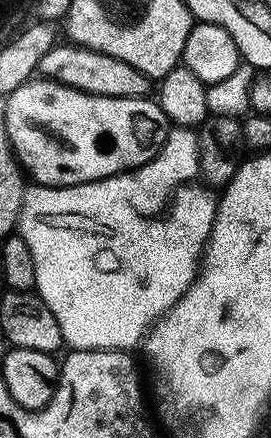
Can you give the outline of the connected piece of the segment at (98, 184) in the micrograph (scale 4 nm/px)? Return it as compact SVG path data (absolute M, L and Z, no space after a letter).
M174 128L171 129L156 157L148 164L136 167L135 170L127 170L125 174L113 174L111 178L101 178L95 182L85 182L75 186L34 184L31 185L31 190L29 187L23 193L16 230L21 234L24 244L28 244L28 249L32 252L32 260L36 264L36 280L34 281L36 293L42 297L44 304L48 304L52 316L56 316L56 324L60 324L62 341L70 350L129 351L134 348L130 346L136 345L137 342L139 345L140 335L143 333L142 322L146 322L145 324L157 322L181 300L182 294L194 282L200 269L202 252L212 232L212 224L218 207L215 191L196 180L198 177L198 135L190 128Z

